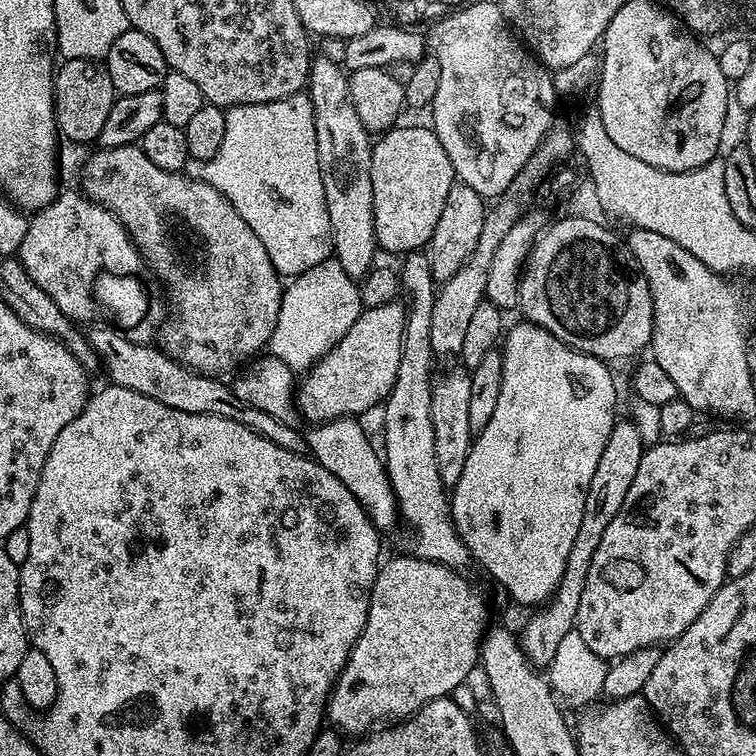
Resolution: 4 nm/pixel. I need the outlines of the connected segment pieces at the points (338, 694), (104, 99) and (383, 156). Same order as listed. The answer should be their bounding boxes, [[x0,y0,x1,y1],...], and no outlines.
[[326,554,490,738],[52,58,117,144],[372,127,457,254]]

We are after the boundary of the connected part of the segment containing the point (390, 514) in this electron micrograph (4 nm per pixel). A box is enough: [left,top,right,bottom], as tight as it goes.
[307,416,398,530]

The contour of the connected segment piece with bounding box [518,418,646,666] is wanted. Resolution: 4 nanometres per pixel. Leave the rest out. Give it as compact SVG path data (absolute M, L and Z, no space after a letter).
M617 419L616 425L610 430L610 438L606 438L606 450L602 450L602 458L598 458L594 479L590 481L590 490L586 494L586 510L582 514L582 526L578 530L578 538L574 538L574 547L570 549L570 558L566 560L566 570L562 570L562 582L556 587L556 593L547 604L533 611L536 613L525 622L524 633L519 633L518 639L531 664L548 666L557 653L559 642L574 628L578 602L582 602L582 590L586 590L586 577L590 574L590 566L594 562L594 550L598 550L598 542L602 542L606 526L614 522L614 514L622 510L622 502L630 491L630 482L634 482L638 474L638 462L642 462L645 447L635 420Z

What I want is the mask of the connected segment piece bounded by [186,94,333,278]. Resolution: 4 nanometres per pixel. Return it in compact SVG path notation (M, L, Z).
M308 94L278 102L239 104L225 111L226 134L218 154L209 160L189 159L187 175L214 186L262 238L270 262L281 277L291 278L329 259L332 228L319 169L315 116Z

